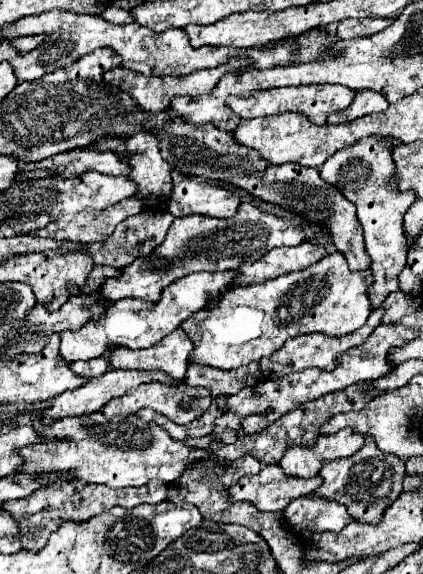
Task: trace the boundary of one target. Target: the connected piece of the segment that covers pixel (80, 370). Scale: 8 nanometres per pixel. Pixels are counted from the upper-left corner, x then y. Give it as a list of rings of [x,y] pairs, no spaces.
[[[104,357],[100,359],[90,359],[88,363],[84,361],[76,361],[70,365],[70,369],[80,375],[80,377],[96,377],[96,375],[104,375],[108,371],[108,361]]]

